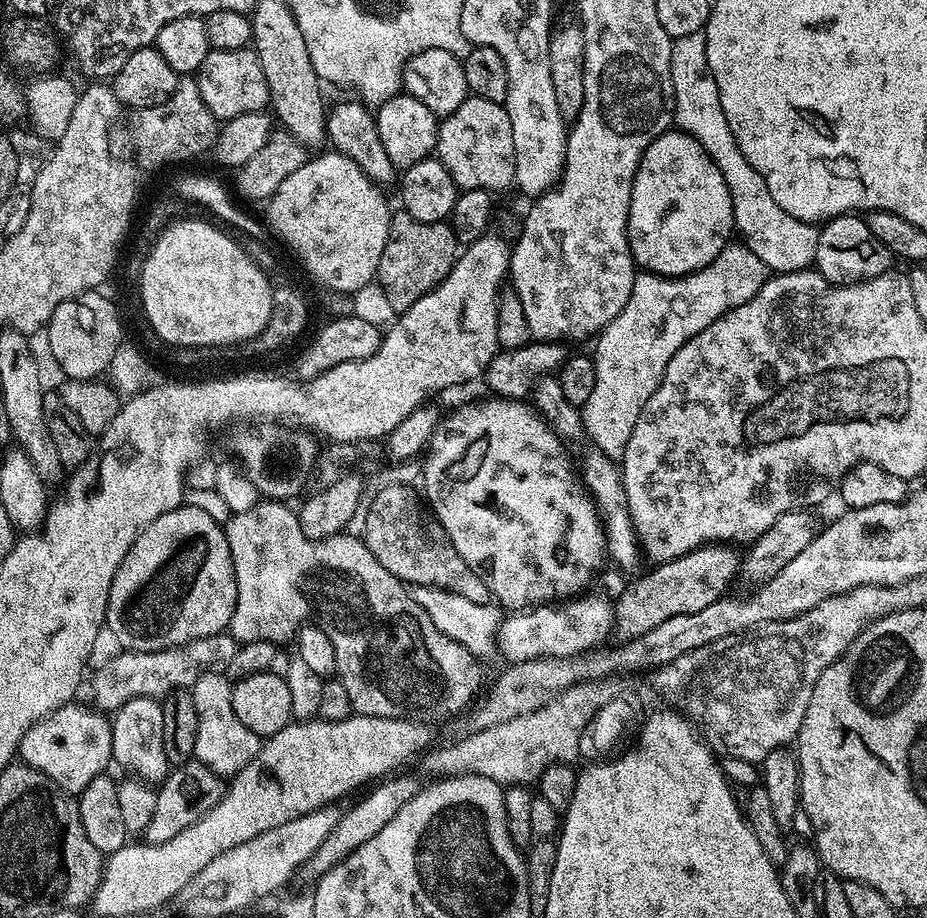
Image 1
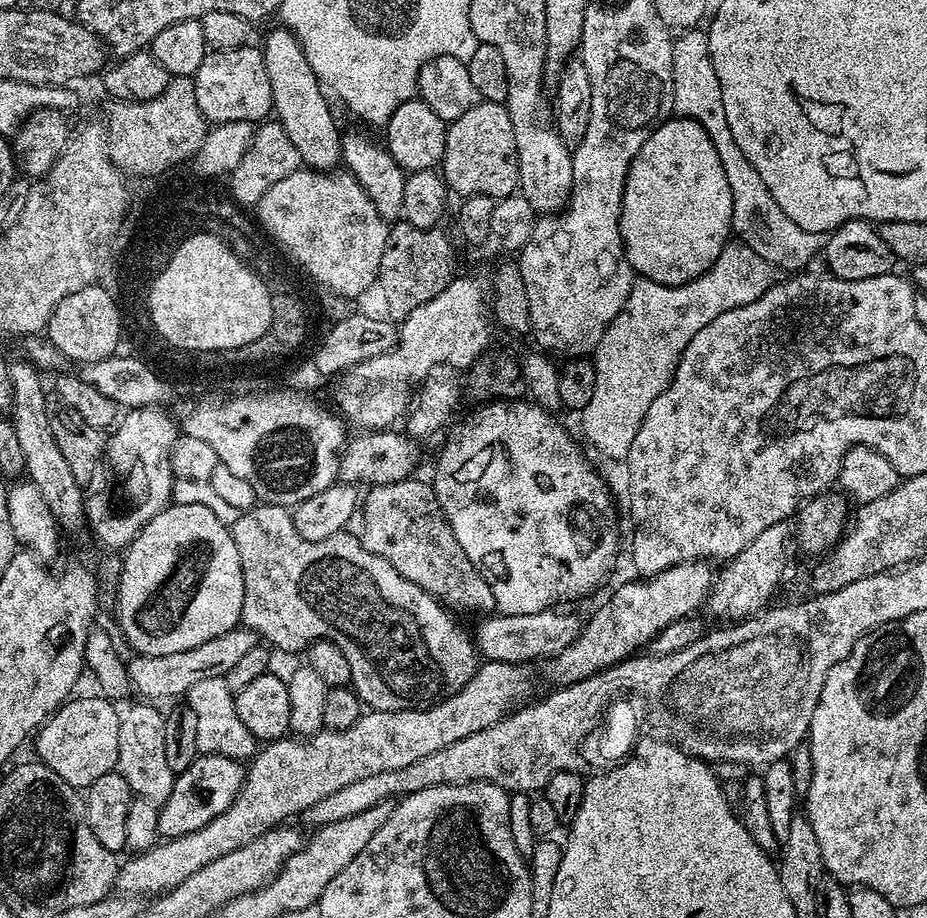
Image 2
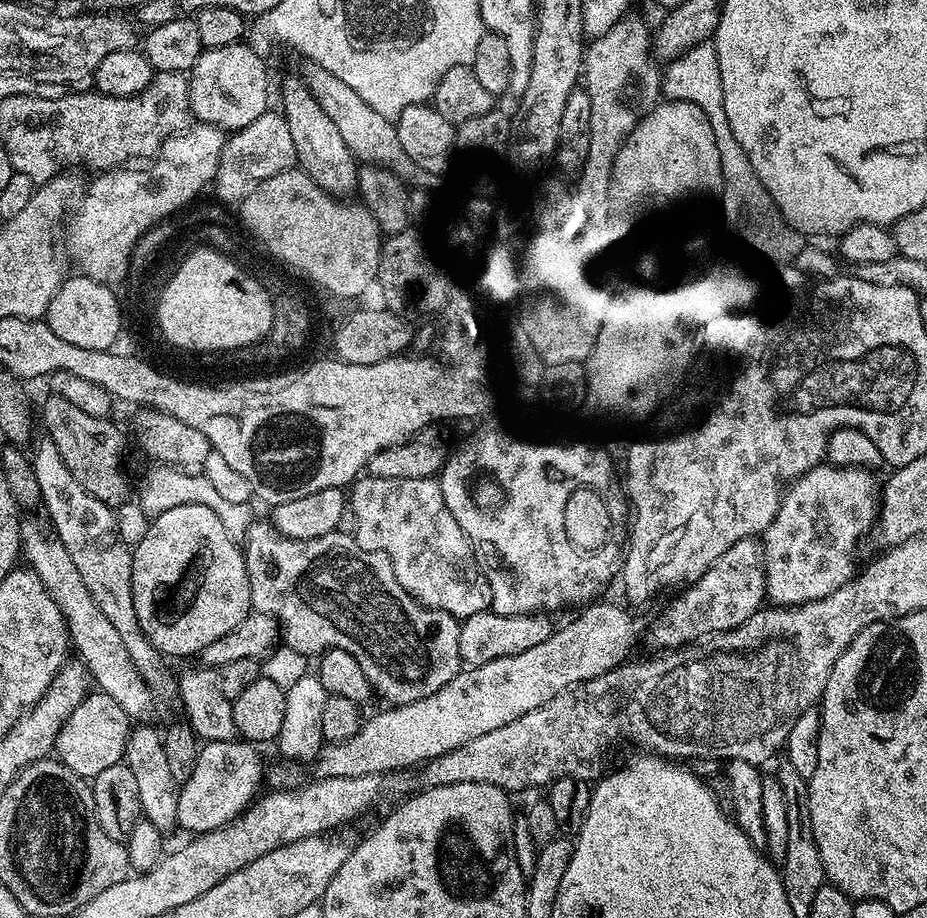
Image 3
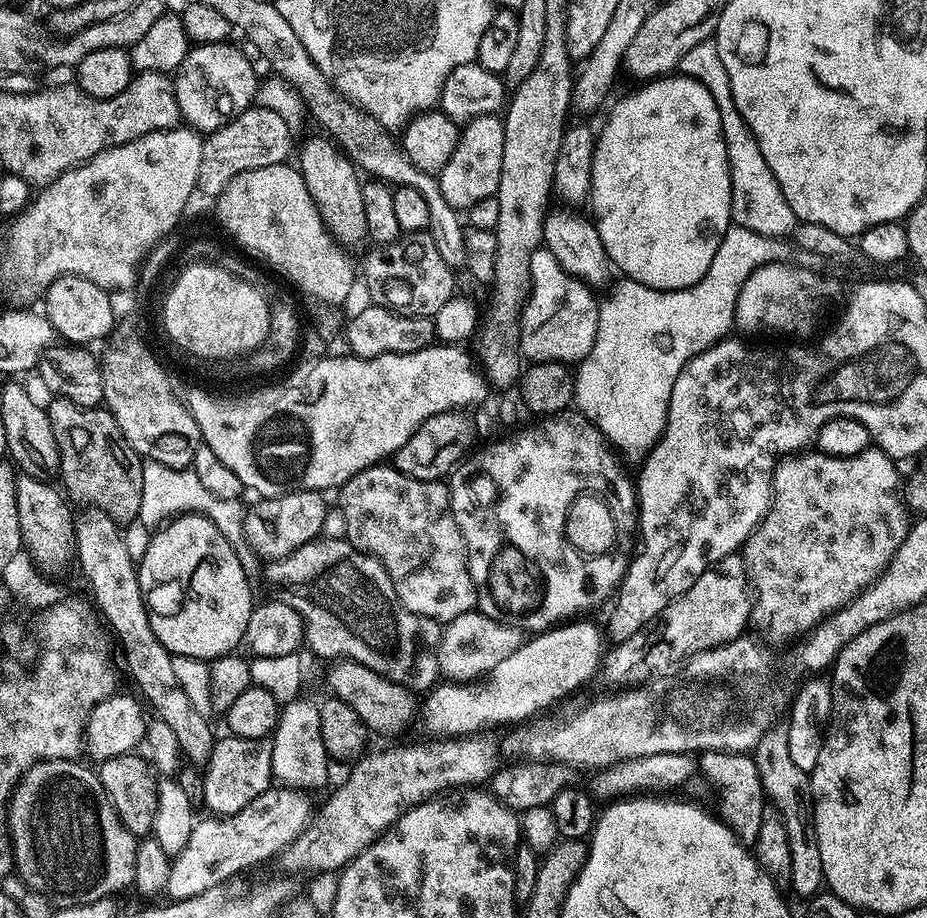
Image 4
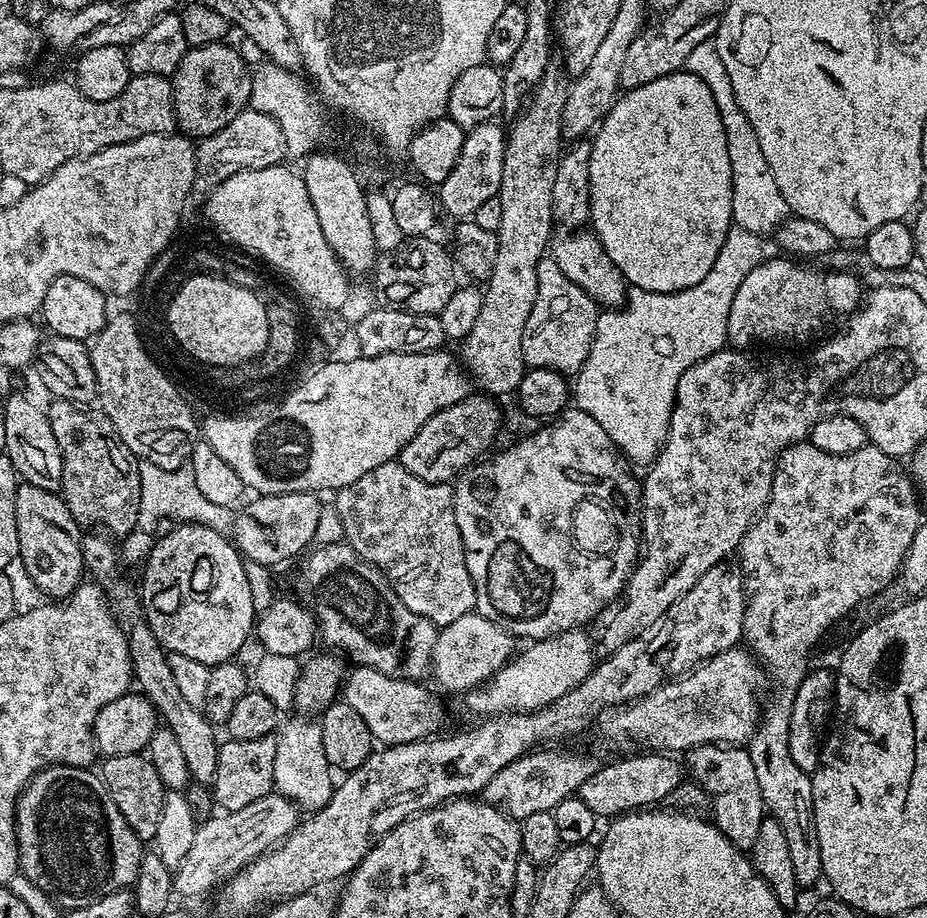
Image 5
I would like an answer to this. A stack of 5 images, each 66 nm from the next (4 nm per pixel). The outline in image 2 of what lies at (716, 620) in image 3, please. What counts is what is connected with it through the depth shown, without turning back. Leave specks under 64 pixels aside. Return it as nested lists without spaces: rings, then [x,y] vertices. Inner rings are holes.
[[[787,523],[770,526],[770,530],[762,530],[746,550],[732,557],[723,565],[721,572],[715,573],[712,589],[708,591],[706,609],[712,616],[729,616],[732,622],[749,619],[757,612],[769,607],[772,595],[784,576],[784,563],[788,560],[788,540],[790,544],[790,528]]]

